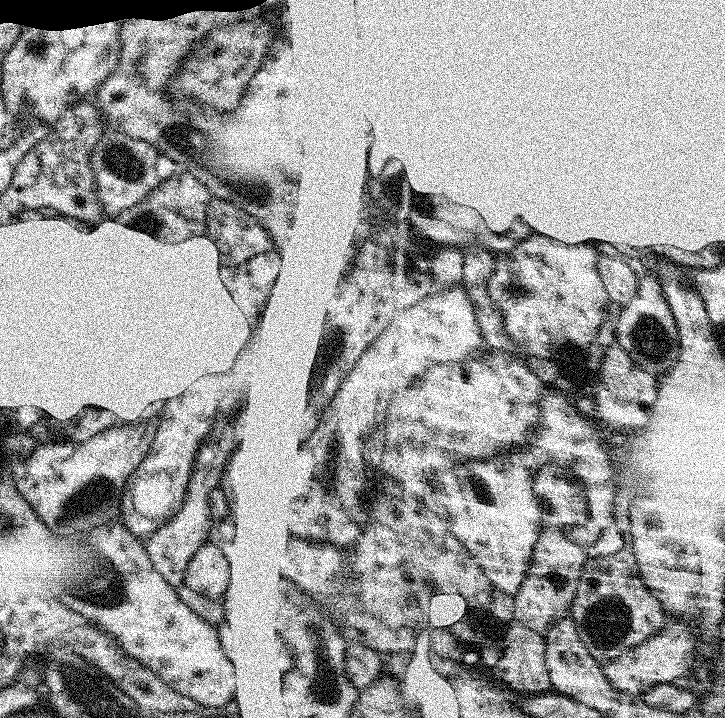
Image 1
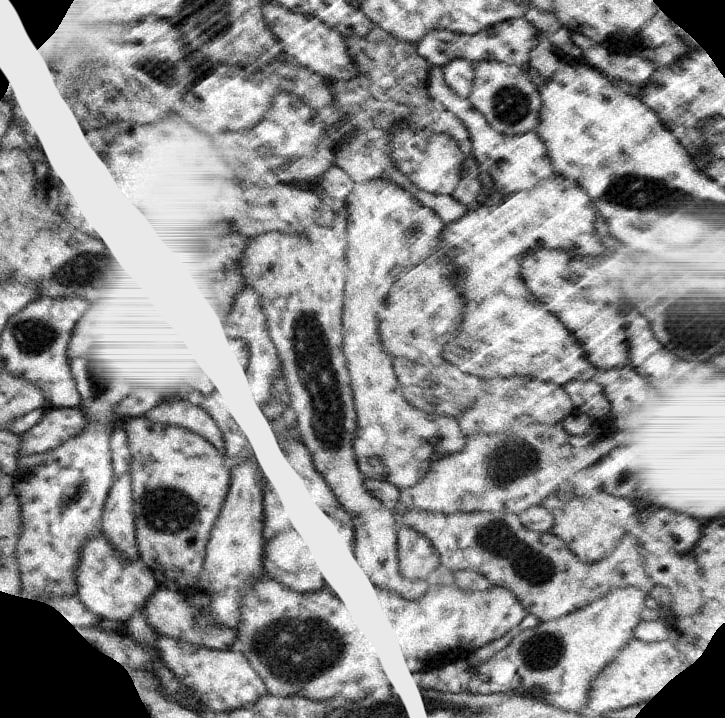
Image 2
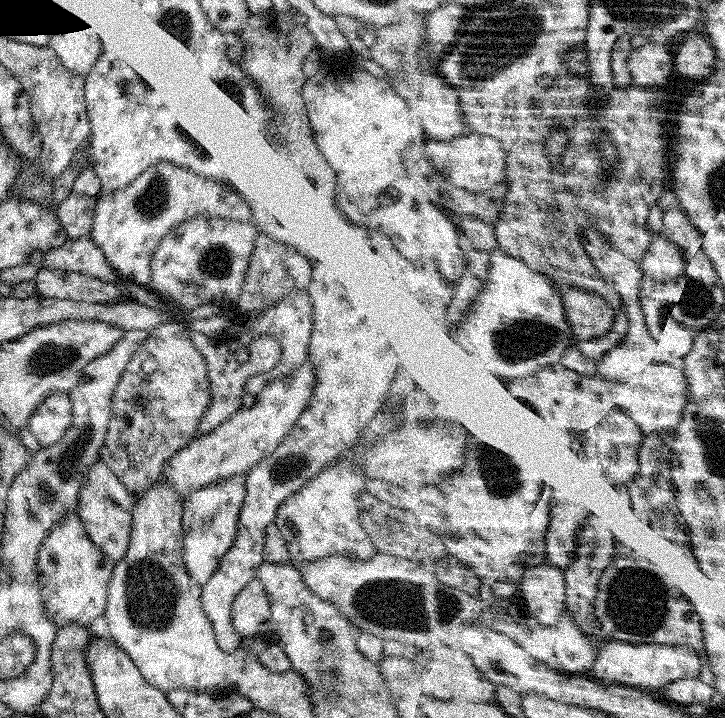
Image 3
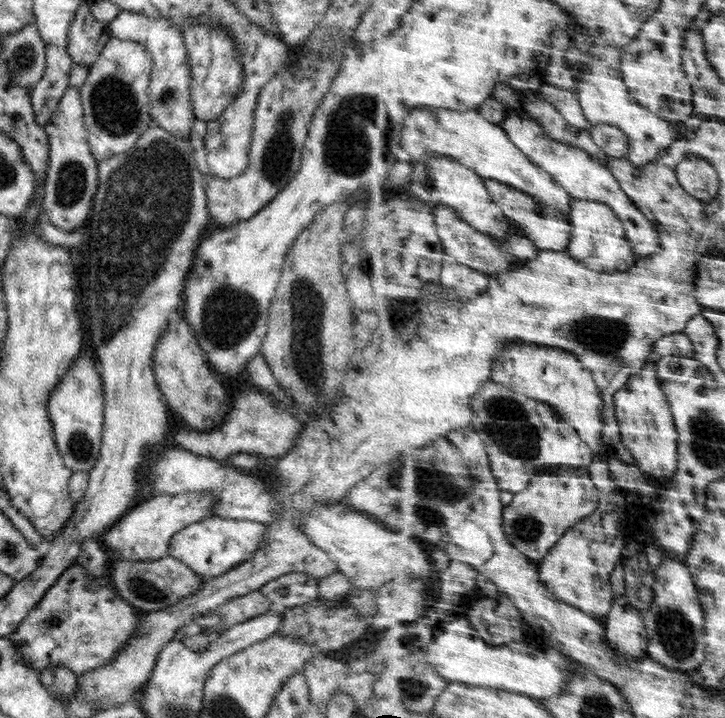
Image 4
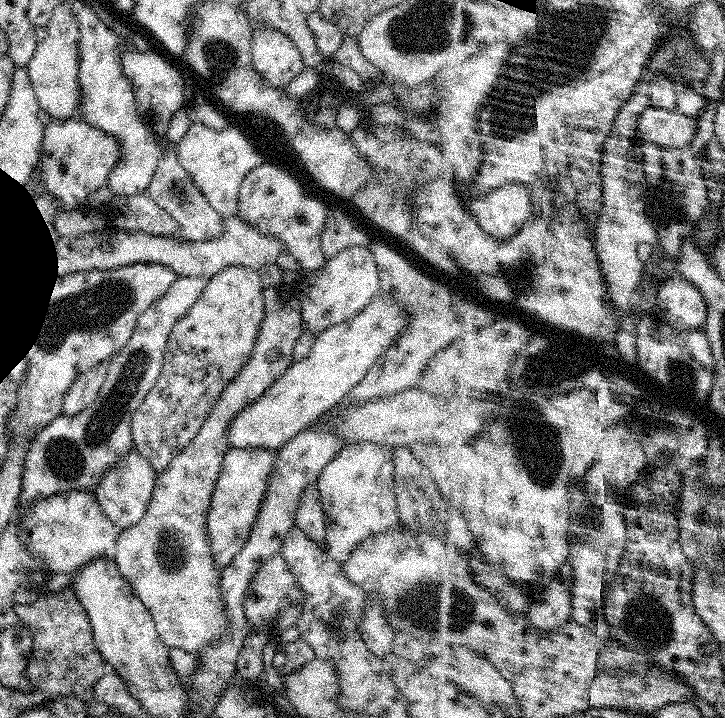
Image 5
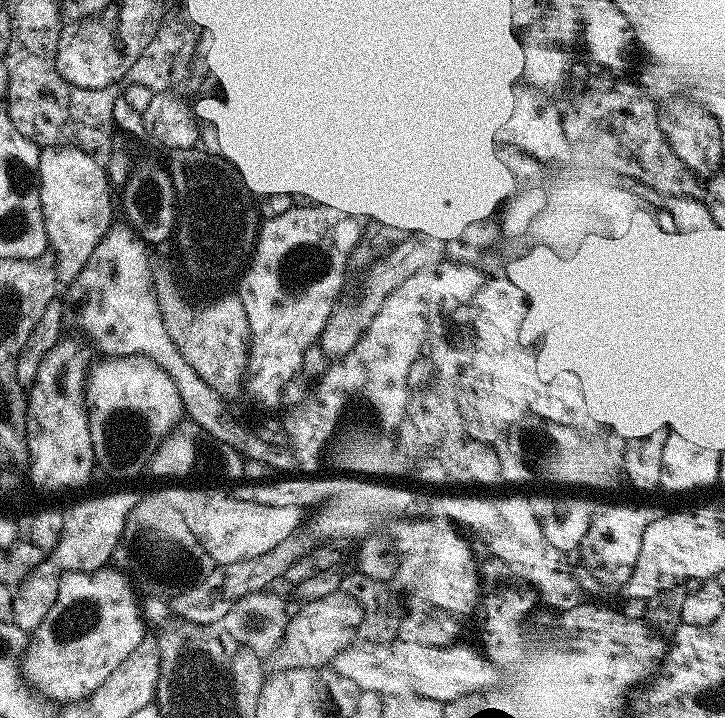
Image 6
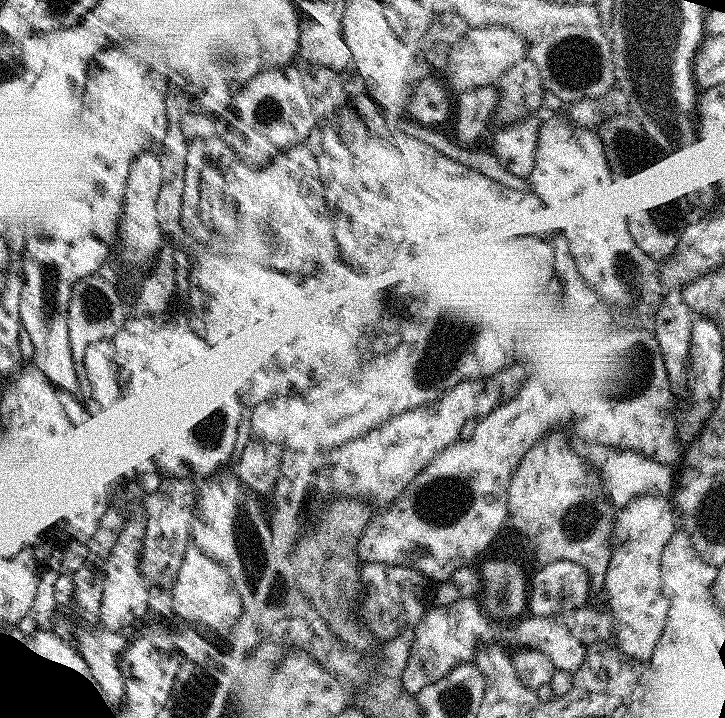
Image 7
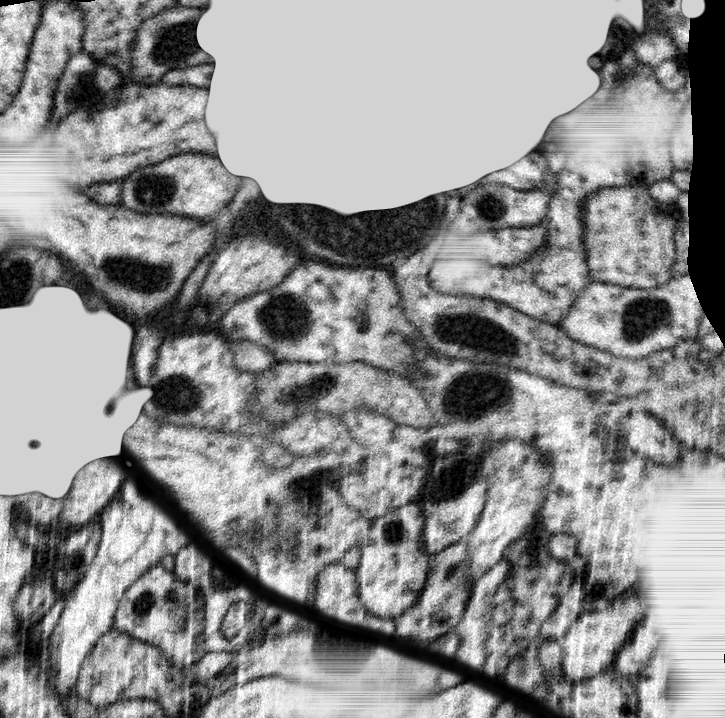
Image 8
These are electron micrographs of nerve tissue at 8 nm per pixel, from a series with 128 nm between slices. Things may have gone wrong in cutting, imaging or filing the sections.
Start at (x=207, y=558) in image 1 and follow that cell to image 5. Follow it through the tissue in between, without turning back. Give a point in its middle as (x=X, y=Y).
(x=273, y=601)

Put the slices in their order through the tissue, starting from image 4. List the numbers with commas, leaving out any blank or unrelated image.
4, 8, 6, 7, 1, 2, 3, 5

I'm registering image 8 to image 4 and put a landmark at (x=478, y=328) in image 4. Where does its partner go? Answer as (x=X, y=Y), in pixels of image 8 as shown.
(x=303, y=561)

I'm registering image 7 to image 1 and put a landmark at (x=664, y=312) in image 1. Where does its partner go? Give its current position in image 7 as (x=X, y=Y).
(x=66, y=316)

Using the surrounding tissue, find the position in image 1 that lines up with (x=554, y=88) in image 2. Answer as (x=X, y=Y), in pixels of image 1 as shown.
(x=704, y=361)

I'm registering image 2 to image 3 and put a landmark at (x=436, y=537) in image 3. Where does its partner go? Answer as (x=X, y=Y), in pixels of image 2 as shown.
(x=478, y=378)

